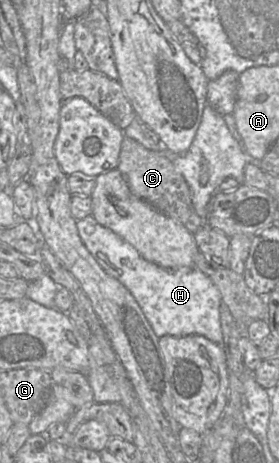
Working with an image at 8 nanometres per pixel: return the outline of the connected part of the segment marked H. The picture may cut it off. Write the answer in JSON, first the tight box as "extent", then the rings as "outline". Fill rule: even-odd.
{"extent":[76,215,225,348],"outline":[[[93,215],[77,220],[76,226],[85,247],[107,274],[116,278],[131,292],[157,336],[200,335],[225,348],[220,318],[222,296],[209,276],[195,267],[187,270],[168,270],[146,260],[130,243],[101,225]]]}

